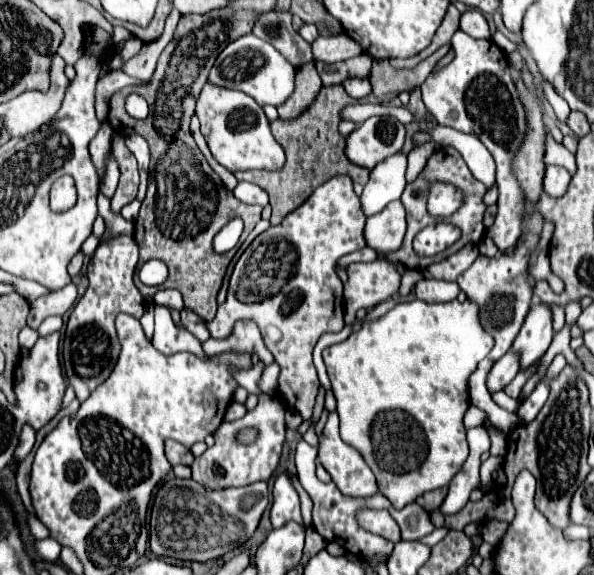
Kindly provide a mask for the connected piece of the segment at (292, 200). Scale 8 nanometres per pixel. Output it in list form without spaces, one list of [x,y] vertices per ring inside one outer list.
[[[332,85],[332,87],[322,87],[312,105],[298,115],[296,119],[276,119],[270,121],[272,135],[276,141],[282,145],[286,151],[286,165],[280,171],[236,171],[234,177],[238,181],[250,181],[260,185],[268,195],[270,195],[270,207],[272,207],[272,217],[270,223],[278,225],[282,219],[292,213],[296,207],[300,207],[308,197],[310,191],[316,189],[318,185],[326,183],[334,175],[350,175],[354,181],[354,191],[356,195],[362,195],[364,185],[368,183],[368,173],[362,167],[356,167],[354,163],[348,163],[344,155],[344,143],[346,137],[338,135],[338,123],[340,123],[340,109],[346,105],[356,103],[358,99],[352,99],[342,85]]]

